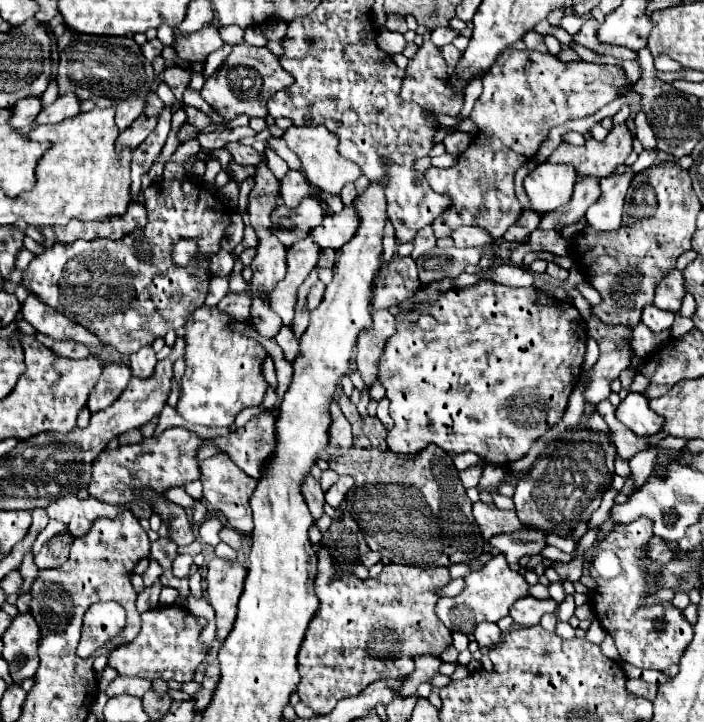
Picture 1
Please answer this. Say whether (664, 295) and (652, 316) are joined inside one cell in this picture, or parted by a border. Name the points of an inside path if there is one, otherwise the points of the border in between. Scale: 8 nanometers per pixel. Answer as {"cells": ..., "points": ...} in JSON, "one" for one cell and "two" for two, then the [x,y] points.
{"cells":"two","points":[[654,304],[657,307],[664,309],[665,311],[672,311],[676,314]]}

